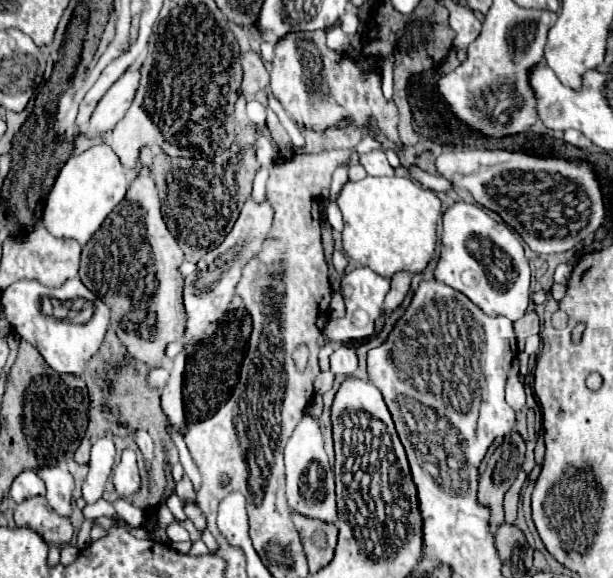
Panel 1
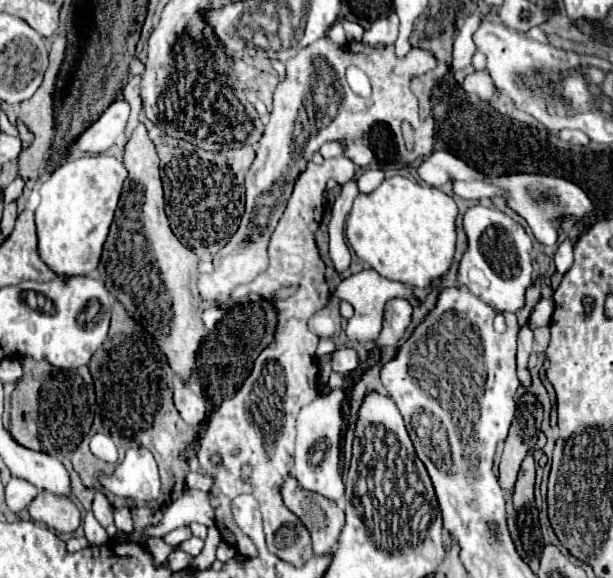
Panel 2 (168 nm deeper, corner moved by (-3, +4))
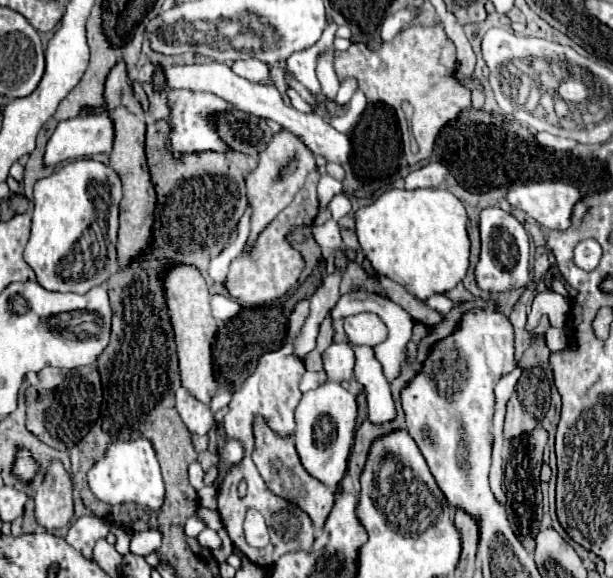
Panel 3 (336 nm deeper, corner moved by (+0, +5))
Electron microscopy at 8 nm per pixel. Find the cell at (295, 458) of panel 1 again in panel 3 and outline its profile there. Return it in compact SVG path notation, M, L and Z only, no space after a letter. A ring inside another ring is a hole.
M324 383L314 391L304 393L296 407L296 429L294 429L294 443L302 467L322 481L326 487L336 489L346 473L348 453L354 441L354 427L356 427L356 401L344 387L338 383Z

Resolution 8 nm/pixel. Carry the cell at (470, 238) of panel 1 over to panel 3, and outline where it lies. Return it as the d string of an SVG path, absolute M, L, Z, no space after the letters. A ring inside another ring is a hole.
M488 207L480 213L480 261L474 269L474 279L482 291L488 291L492 295L520 289L530 281L530 269L528 269L528 257L530 257L530 243L528 233L524 225L514 219L508 211Z

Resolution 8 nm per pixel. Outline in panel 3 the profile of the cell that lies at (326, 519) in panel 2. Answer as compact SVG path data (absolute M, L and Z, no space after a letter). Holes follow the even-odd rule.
M256 419L254 427L256 427L254 429L256 449L254 449L252 459L254 459L254 465L258 467L262 479L266 481L268 489L274 495L278 495L278 497L288 499L290 503L294 503L296 507L300 507L304 513L308 513L308 517L314 523L314 529L320 531L324 527L324 523L326 523L332 507L334 507L334 493L326 485L322 485L320 481L314 481L314 477L310 477L302 469L302 465L298 461L298 453L294 449L294 439L282 439L282 437L278 437L276 433L272 433L266 427L266 423L262 419Z

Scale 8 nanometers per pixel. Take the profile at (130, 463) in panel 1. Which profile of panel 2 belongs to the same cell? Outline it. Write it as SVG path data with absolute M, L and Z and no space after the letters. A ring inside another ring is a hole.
M145 446L129 448L113 474L99 474L99 484L115 496L145 502L157 500L161 488L157 462Z

